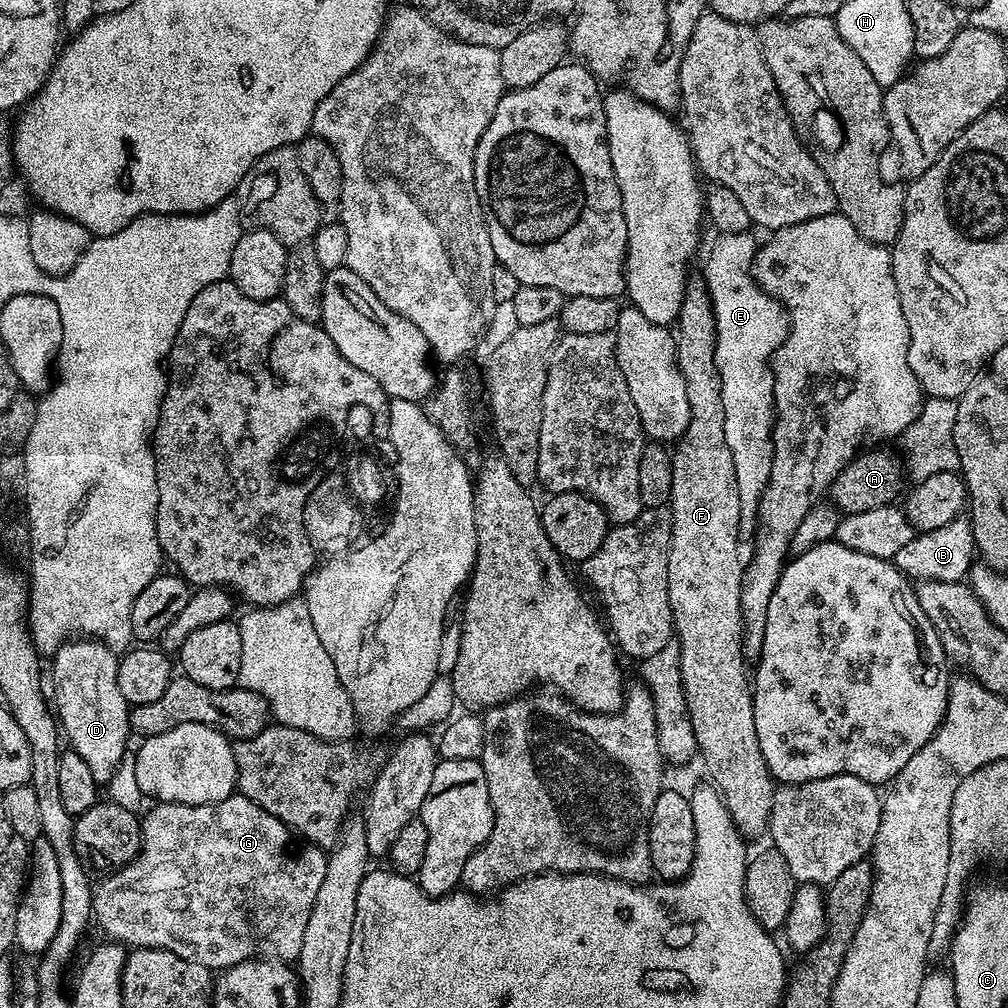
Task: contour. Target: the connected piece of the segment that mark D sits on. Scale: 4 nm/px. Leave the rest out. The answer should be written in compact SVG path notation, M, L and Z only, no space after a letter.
M76 638L66 642L51 657L52 696L59 727L70 743L71 751L78 753L90 766L97 785L107 785L119 764L126 757L124 743L130 737L128 714L130 706L118 690L118 656L99 640Z

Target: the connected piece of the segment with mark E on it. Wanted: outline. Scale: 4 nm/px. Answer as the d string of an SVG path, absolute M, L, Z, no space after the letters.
M751 231L717 235L715 237L717 240L713 242L712 249L708 252L708 261L705 262L702 273L708 295L712 297L712 306L716 309L716 365L722 386L726 446L730 446L730 454L734 458L734 470L738 478L740 518L744 522L755 521L760 499L770 478L770 466L774 462L772 425L776 422L776 407L772 357L788 336L788 313L778 300L761 288L752 274L752 265L756 262L758 251L758 240L752 235Z

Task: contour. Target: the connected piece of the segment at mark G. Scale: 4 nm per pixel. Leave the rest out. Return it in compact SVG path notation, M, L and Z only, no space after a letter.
M234 794L222 802L213 804L161 804L151 805L148 813L143 813L140 822L140 853L123 868L113 871L101 884L95 885L92 893L92 914L95 923L105 932L105 937L125 946L138 948L161 948L170 950L190 962L202 962L202 966L213 970L233 968L247 960L279 960L296 962L300 959L302 937L306 935L306 922L310 919L310 910L314 910L314 898L318 898L318 886L322 886L322 878L326 878L325 849L315 844L295 844L293 833L278 818L271 816L262 806L250 802L250 798Z

